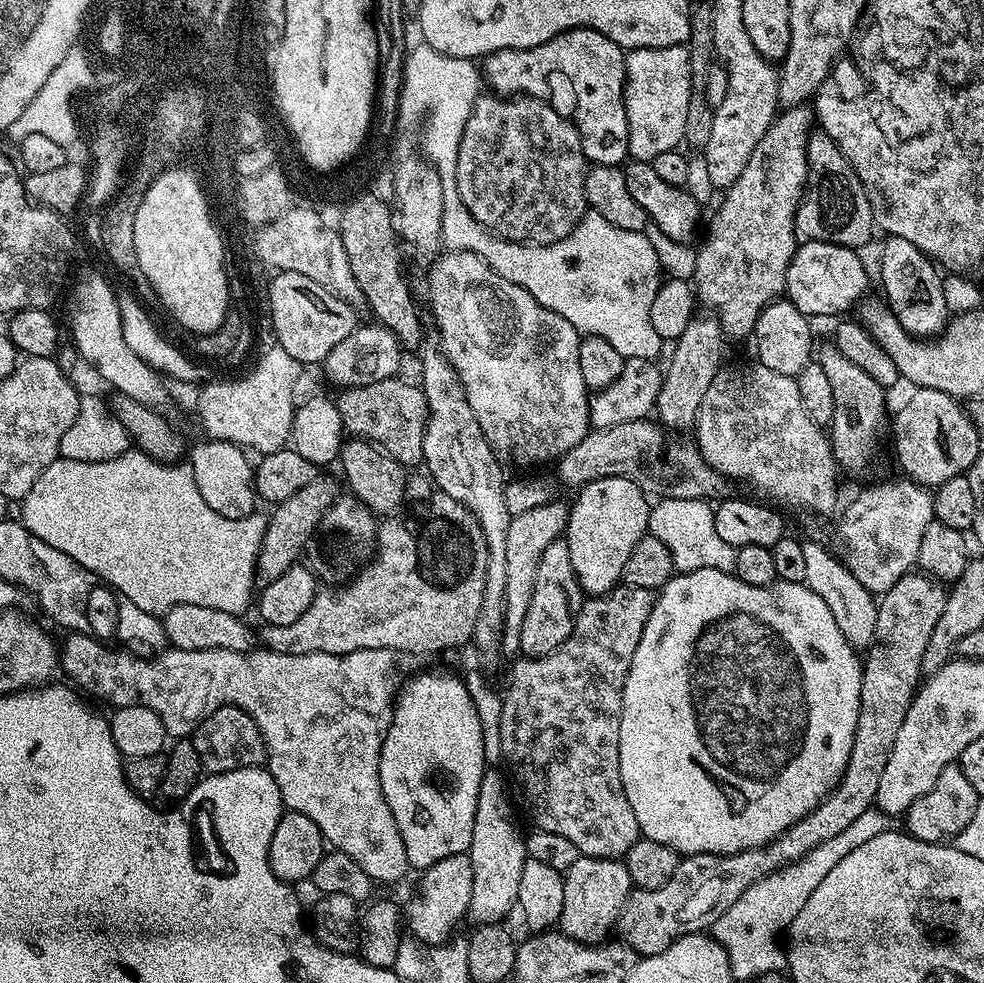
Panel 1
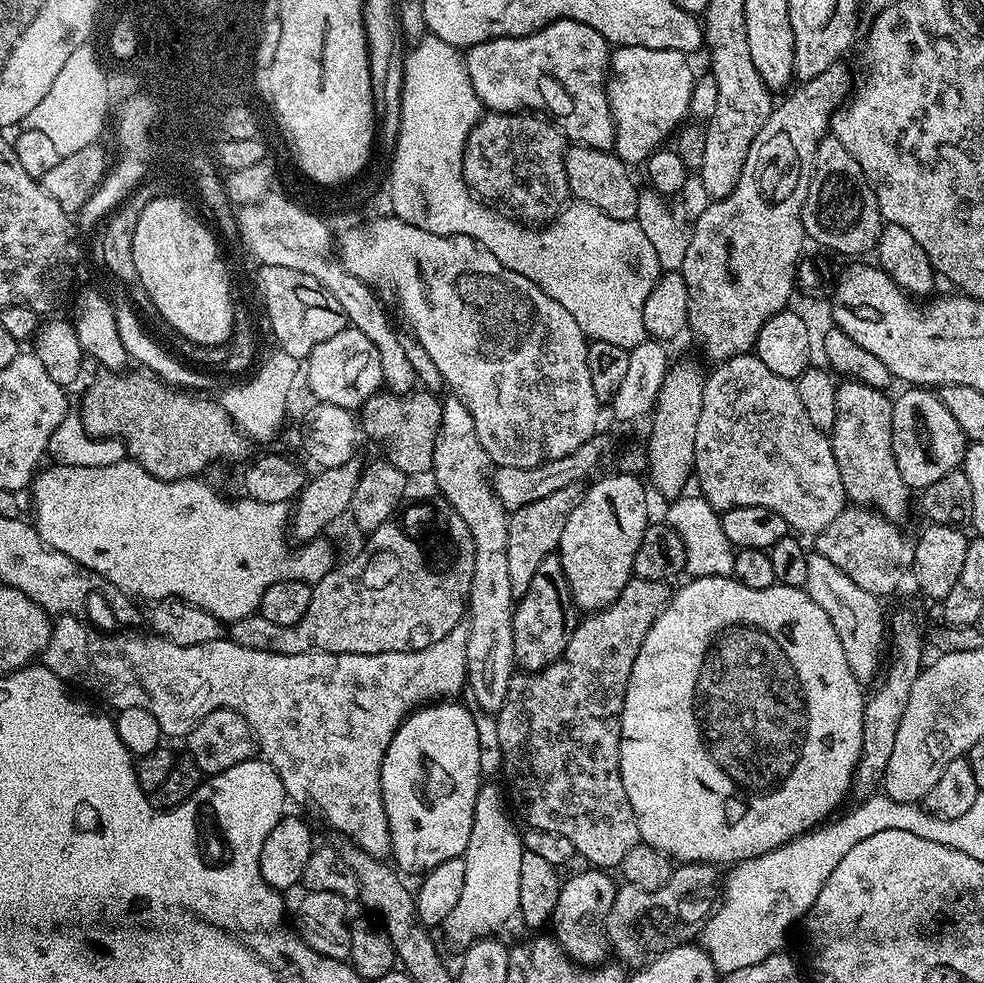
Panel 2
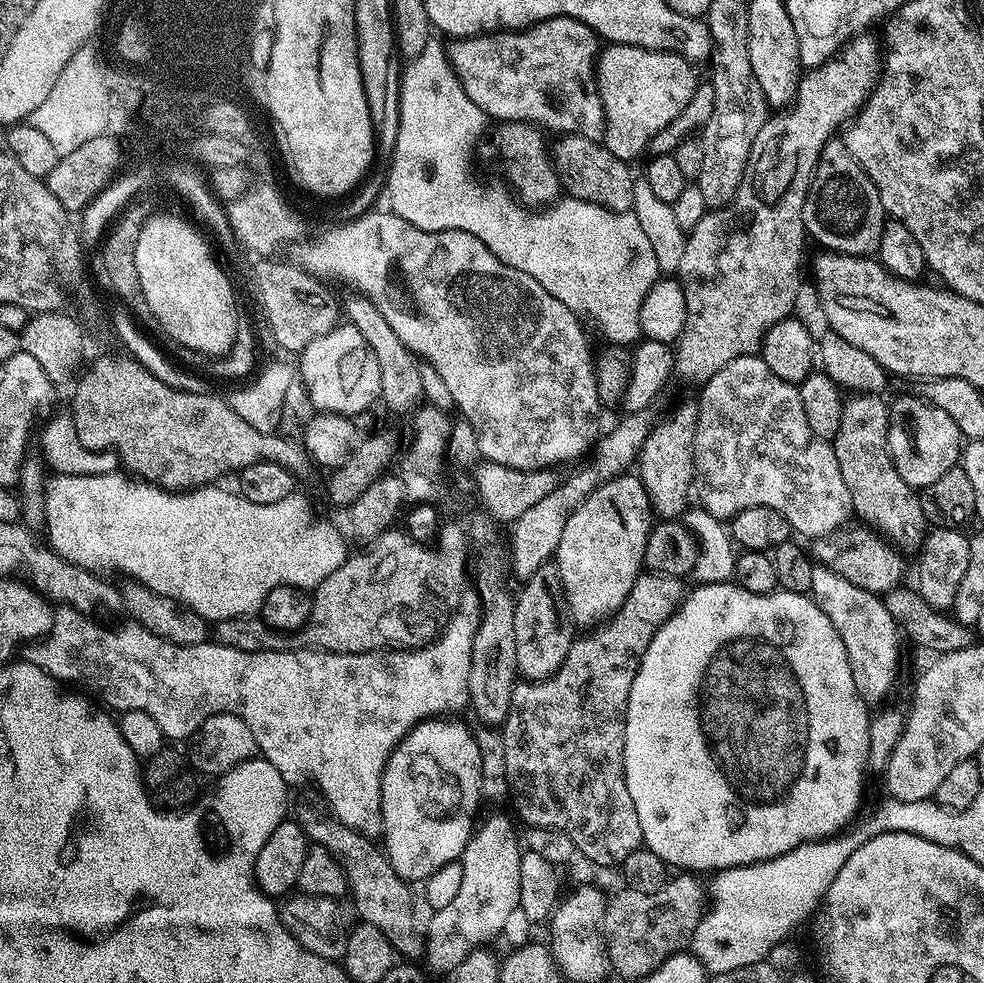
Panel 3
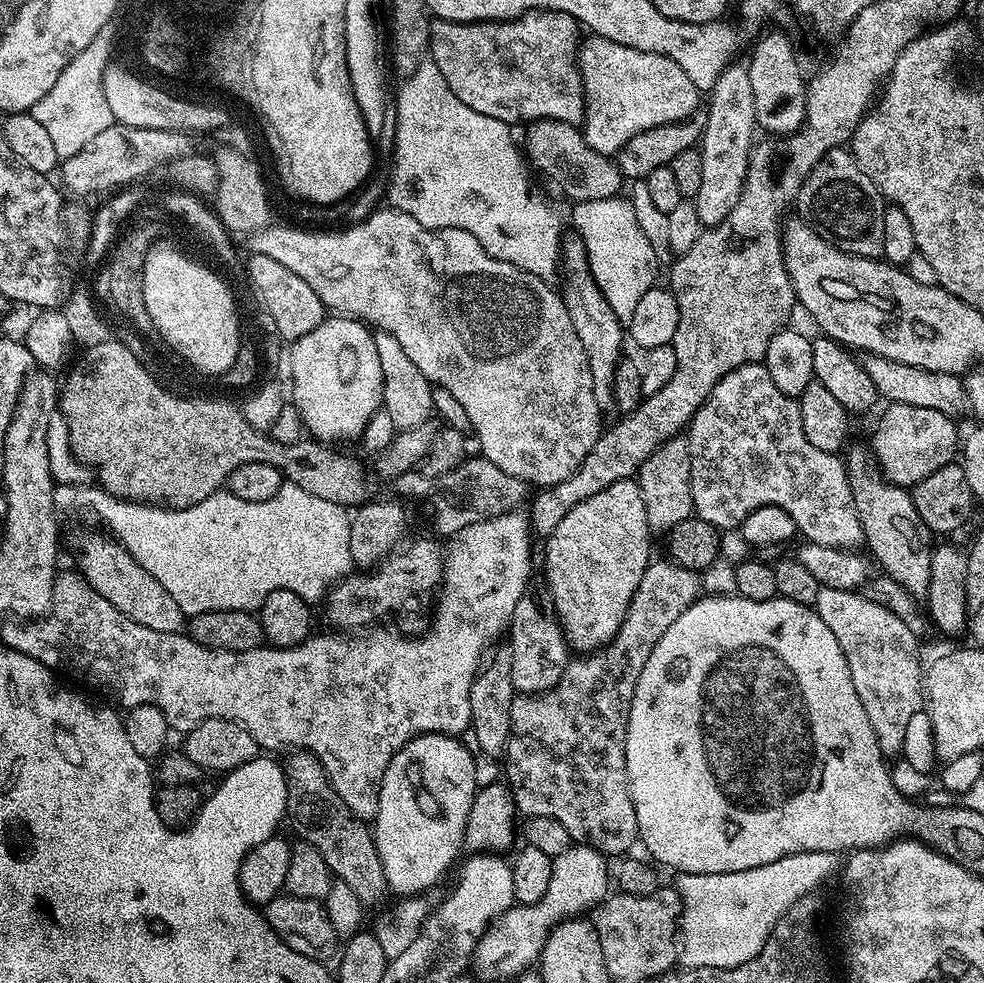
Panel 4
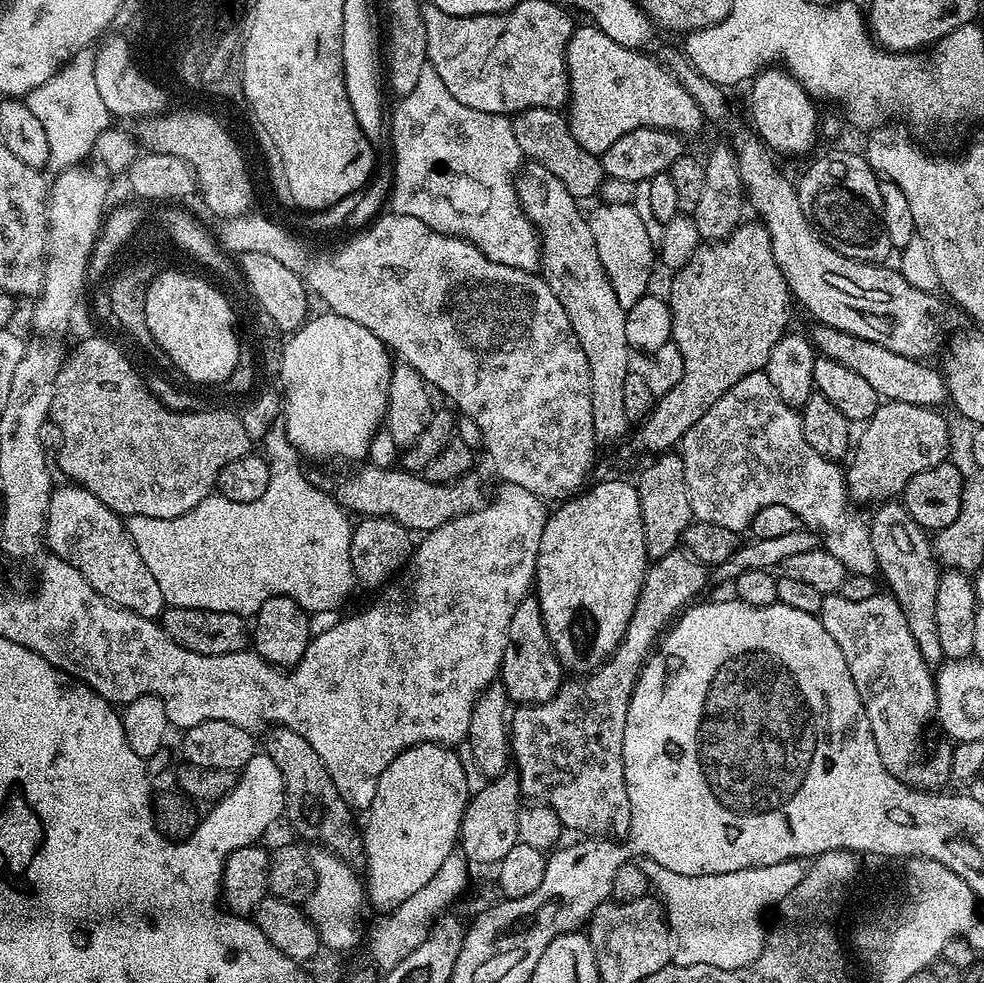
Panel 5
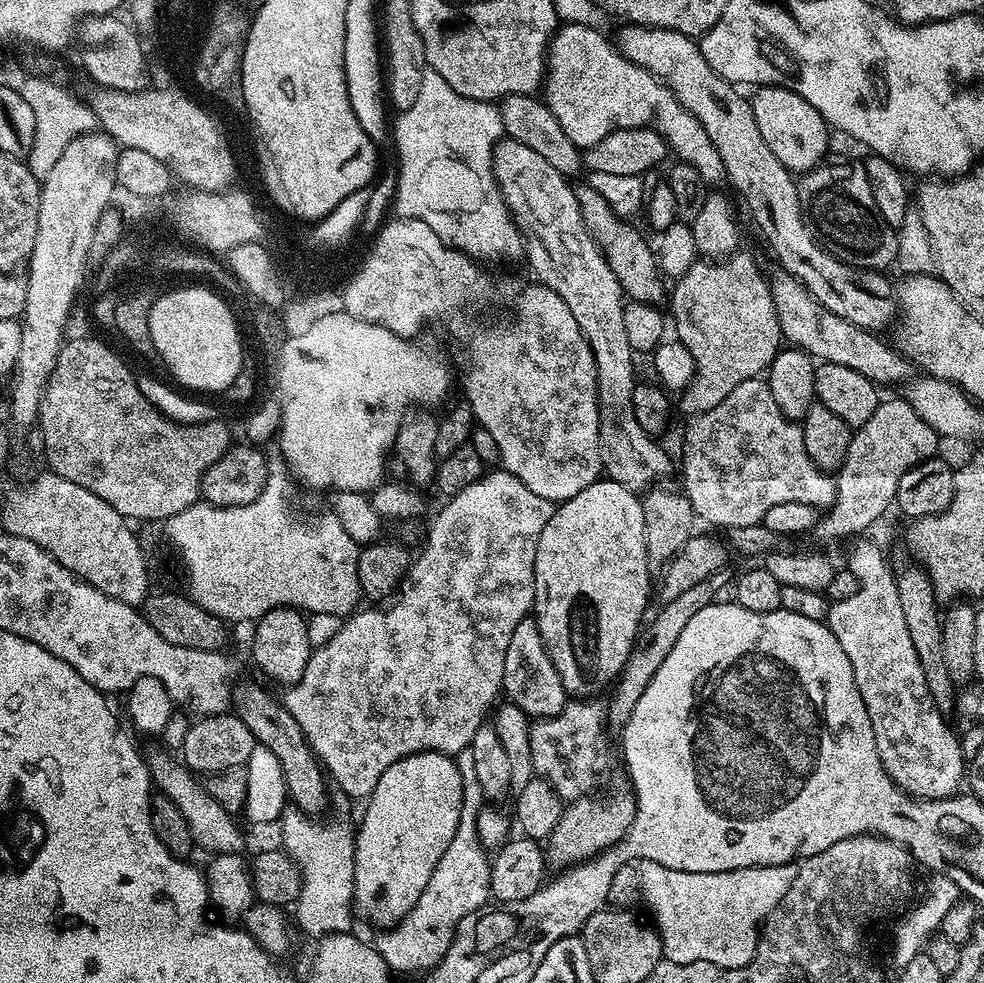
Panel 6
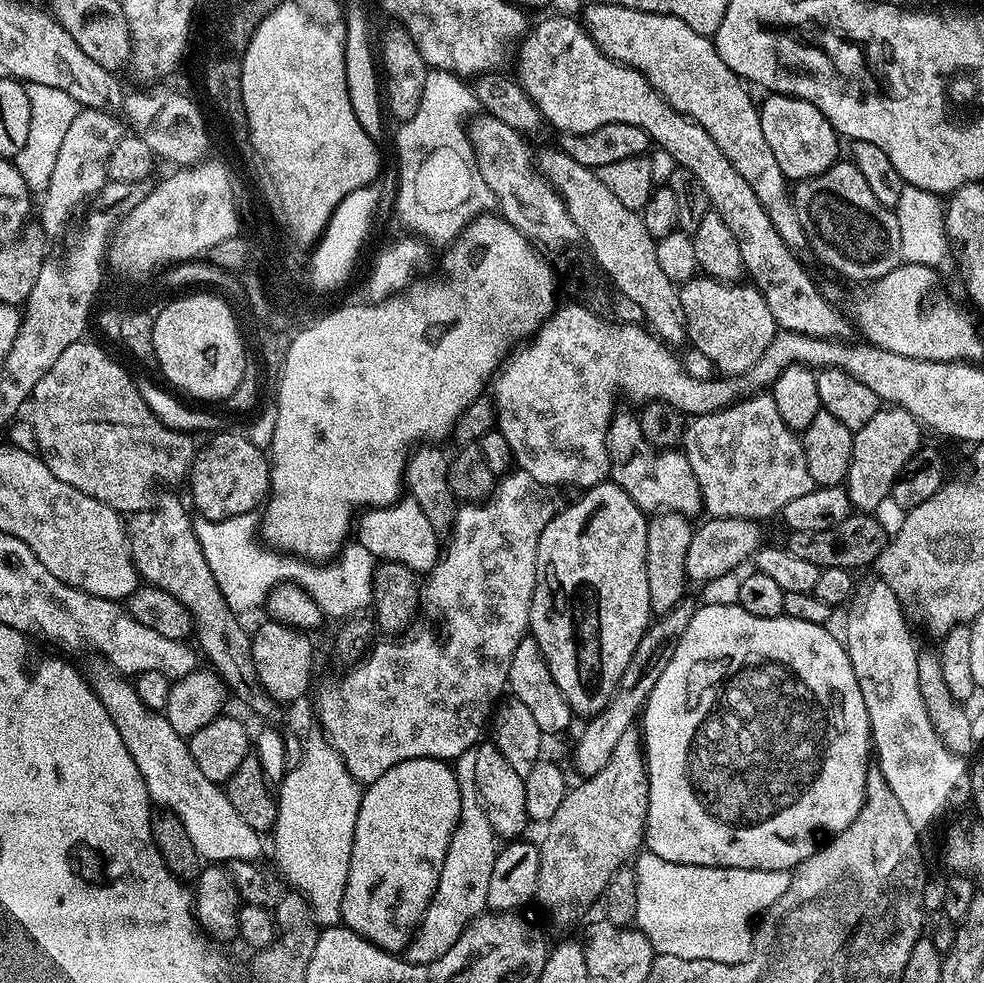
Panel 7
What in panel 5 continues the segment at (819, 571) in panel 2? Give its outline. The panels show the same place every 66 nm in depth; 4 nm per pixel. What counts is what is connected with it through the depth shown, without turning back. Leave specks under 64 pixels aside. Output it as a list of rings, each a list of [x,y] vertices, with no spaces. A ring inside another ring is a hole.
[[[838,594],[825,595],[822,610],[818,613],[826,634],[838,642],[846,666],[850,666],[850,678],[858,686],[858,698],[866,706],[866,718],[870,718],[870,730],[874,730],[874,742],[878,745],[878,755],[882,757],[882,766],[894,774],[904,784],[910,784],[920,790],[940,790],[949,783],[952,774],[952,754],[946,747],[940,748],[929,760],[920,764],[920,747],[924,744],[924,723],[936,714],[936,681],[933,669],[918,654],[918,642],[910,634],[910,626],[891,594],[877,594],[865,598],[863,602],[850,602]]]

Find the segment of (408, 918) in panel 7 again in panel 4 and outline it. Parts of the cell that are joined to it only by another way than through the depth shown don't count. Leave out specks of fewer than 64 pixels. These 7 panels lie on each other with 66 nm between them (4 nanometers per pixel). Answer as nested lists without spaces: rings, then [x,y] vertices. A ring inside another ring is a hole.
[[[441,732],[415,736],[398,750],[398,754],[394,754],[390,766],[386,766],[386,774],[382,774],[374,835],[386,882],[395,895],[397,892],[397,897],[415,897],[427,893],[427,888],[434,887],[447,874],[452,860],[461,859],[466,818],[478,789],[475,782],[477,757],[473,749],[468,749],[462,741],[454,736],[443,736]]]

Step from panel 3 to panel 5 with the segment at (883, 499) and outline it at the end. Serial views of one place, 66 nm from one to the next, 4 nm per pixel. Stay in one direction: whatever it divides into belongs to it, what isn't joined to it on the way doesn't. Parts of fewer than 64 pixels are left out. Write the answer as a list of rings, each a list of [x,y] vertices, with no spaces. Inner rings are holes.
[[[884,502],[873,512],[876,513],[872,520],[870,516],[868,529],[870,542],[874,542],[879,575],[882,580],[884,575],[887,591],[898,602],[910,626],[910,634],[914,634],[914,642],[918,642],[918,654],[922,654],[929,666],[939,666],[945,663],[942,646],[938,642],[938,582],[942,568],[933,541],[926,529],[910,518],[903,503]]]

